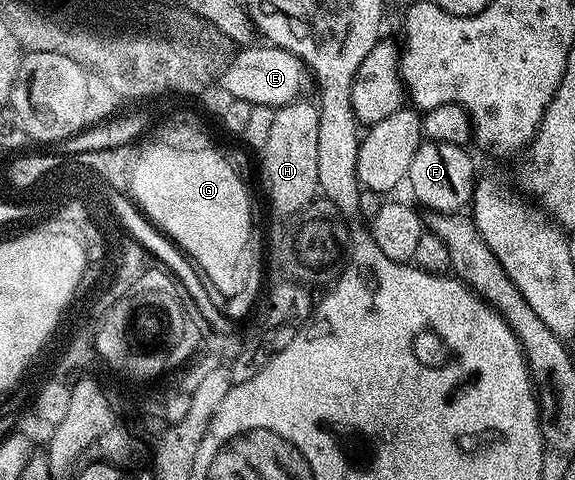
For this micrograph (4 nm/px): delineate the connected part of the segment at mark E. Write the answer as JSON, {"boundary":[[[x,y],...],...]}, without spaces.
{"boundary":[[[261,44],[250,46],[231,57],[229,64],[223,68],[216,79],[224,93],[230,94],[231,99],[239,98],[253,106],[270,106],[277,108],[287,106],[289,102],[299,101],[302,94],[312,86],[310,69],[295,54],[281,50],[278,46]]]}

